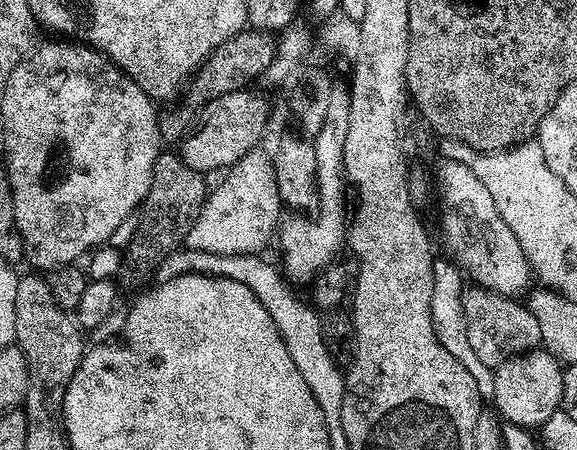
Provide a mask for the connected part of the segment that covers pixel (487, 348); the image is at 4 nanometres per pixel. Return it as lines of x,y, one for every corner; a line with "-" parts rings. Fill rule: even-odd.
477,286
469,287
463,295
470,346
480,362
493,370
507,359
535,350
543,343
544,328
538,318
527,305
517,302
513,297

